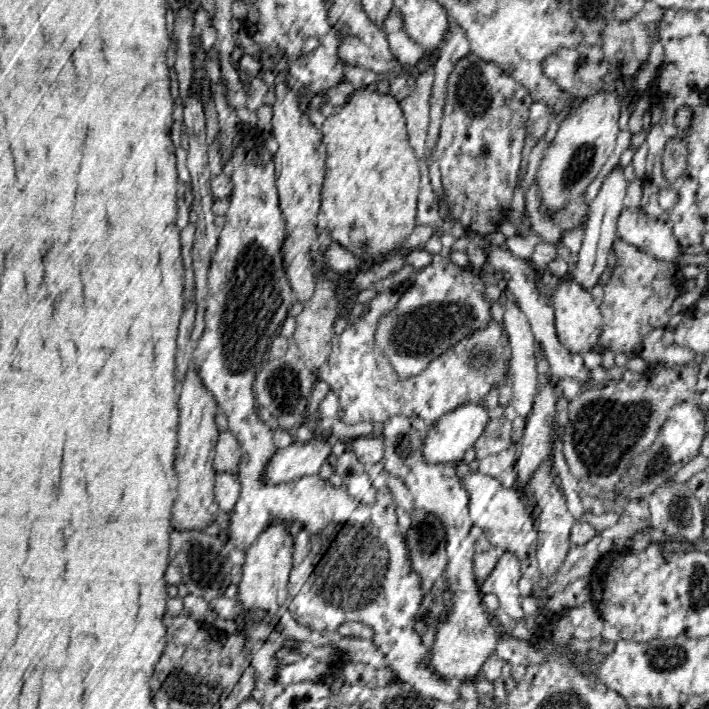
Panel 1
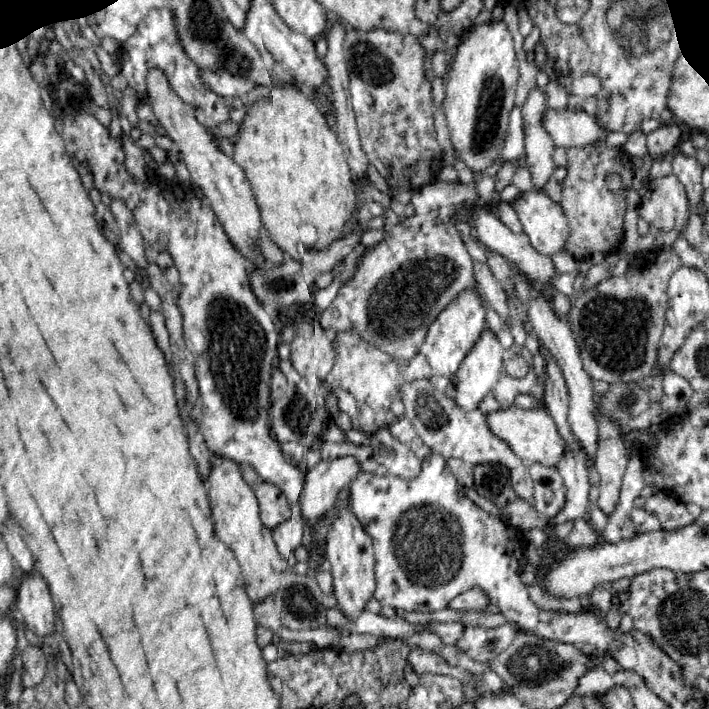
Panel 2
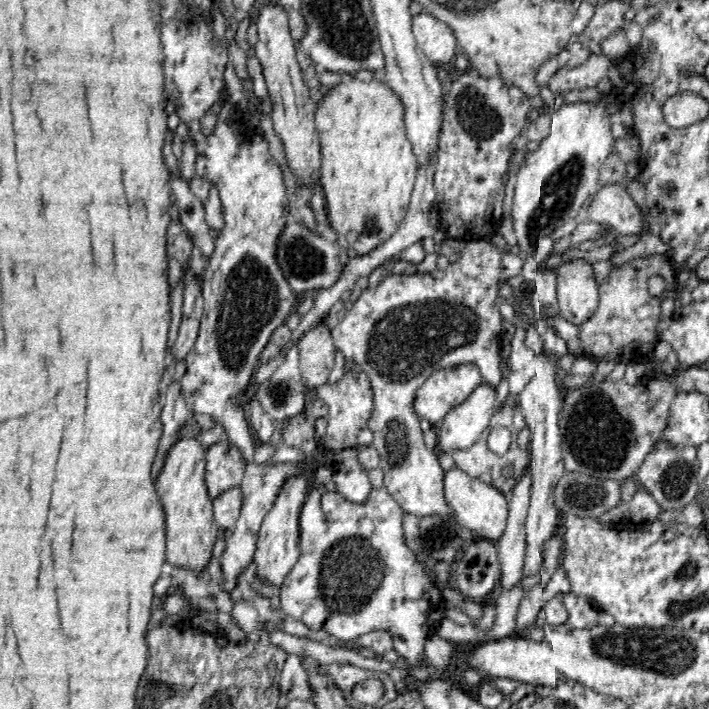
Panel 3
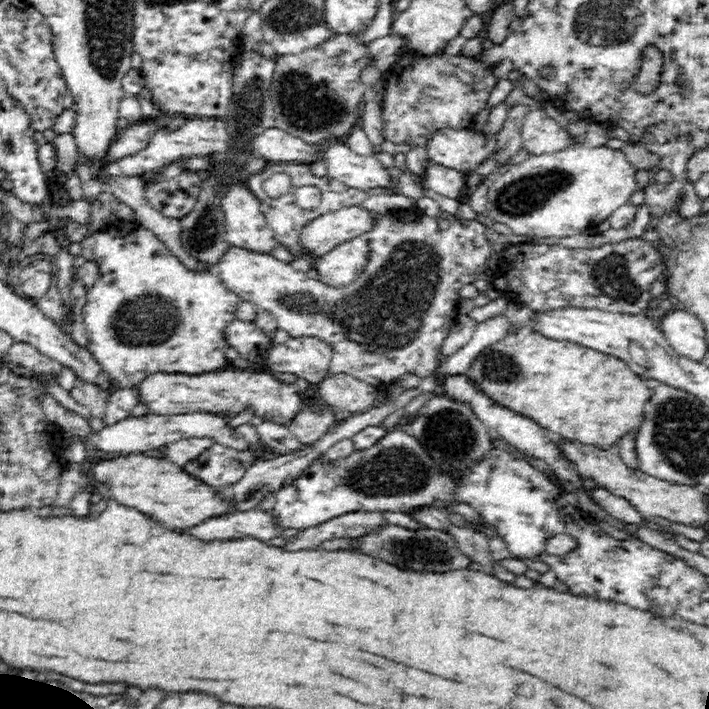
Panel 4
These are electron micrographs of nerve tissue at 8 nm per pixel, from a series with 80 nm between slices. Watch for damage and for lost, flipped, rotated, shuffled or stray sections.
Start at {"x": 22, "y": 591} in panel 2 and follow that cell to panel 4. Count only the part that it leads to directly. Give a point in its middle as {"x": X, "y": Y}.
{"x": 193, "y": 706}

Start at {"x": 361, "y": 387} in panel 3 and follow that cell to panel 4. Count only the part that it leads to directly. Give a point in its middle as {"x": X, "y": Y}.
{"x": 308, "y": 356}

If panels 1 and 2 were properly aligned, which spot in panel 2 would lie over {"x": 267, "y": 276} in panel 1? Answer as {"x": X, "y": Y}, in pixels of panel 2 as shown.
{"x": 244, "y": 322}

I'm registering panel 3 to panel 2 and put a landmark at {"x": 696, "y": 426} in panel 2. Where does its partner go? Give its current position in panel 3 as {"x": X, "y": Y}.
{"x": 643, "y": 546}

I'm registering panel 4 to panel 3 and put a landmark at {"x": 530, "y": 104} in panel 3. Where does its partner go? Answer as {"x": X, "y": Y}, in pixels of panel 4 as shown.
{"x": 642, "y": 232}

